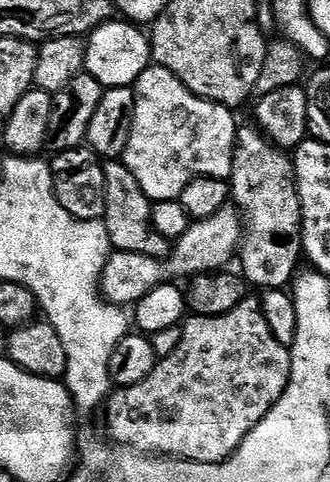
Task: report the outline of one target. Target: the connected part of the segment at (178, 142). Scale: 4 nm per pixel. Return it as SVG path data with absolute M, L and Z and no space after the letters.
M155 64L148 65L142 76L138 76L134 89L136 107L122 161L153 203L177 201L185 185L196 178L231 179L238 123L229 107L211 102L209 98L199 98L178 80L178 76L174 76L174 72Z

